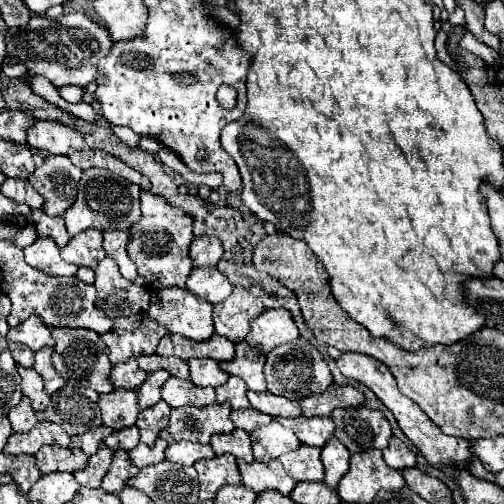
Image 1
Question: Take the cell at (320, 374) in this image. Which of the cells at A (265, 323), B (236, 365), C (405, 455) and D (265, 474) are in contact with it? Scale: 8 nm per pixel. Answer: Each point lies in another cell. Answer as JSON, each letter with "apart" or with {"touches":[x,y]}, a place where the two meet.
{"A":{"touches":[283,344]},"B":{"touches":[264,373]},"C":"apart","D":"apart"}

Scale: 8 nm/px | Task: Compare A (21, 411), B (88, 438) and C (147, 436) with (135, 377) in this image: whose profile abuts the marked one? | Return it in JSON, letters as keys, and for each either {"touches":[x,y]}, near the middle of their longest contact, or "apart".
{"A":"apart","B":"apart","C":"apart"}

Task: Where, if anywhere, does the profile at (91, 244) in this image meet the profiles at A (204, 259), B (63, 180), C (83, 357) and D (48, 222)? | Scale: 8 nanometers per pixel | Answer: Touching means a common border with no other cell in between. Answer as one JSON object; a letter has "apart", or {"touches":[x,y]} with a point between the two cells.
{"A":"apart","B":"apart","C":"apart","D":{"touches":[66,243]}}

